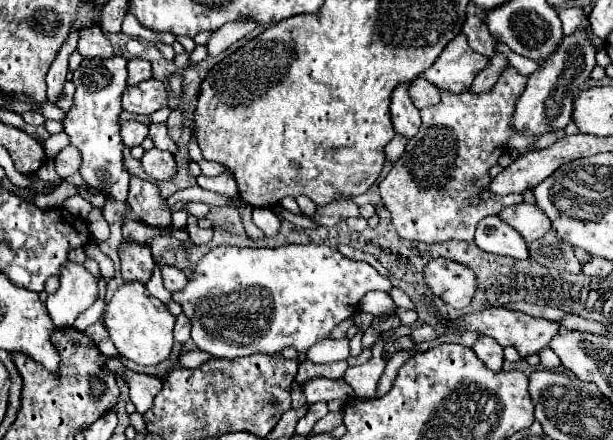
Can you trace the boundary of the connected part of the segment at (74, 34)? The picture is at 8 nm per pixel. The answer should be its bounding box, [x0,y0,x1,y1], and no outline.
[47,29,79,103]

